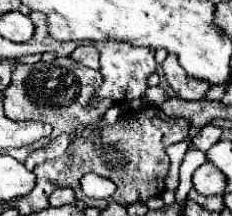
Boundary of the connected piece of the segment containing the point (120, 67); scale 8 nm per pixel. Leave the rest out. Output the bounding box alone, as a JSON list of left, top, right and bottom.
[93,42,155,108]

